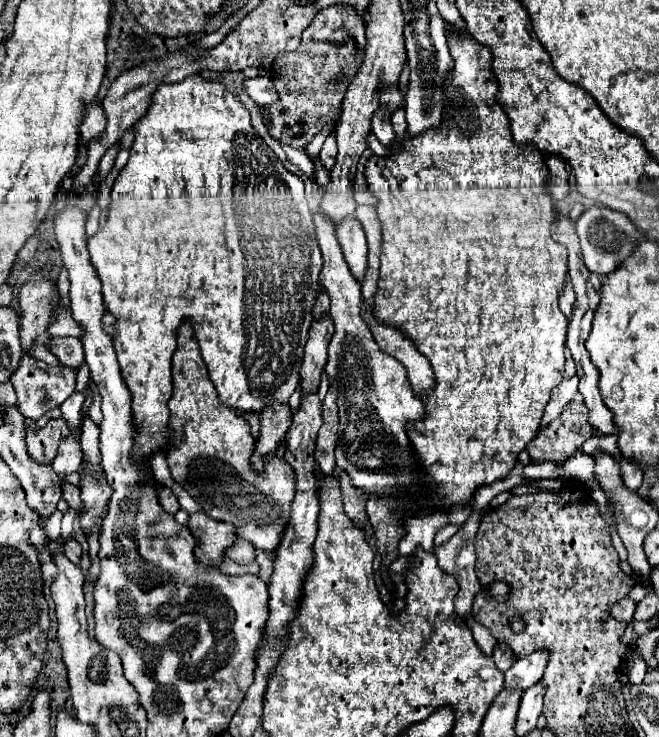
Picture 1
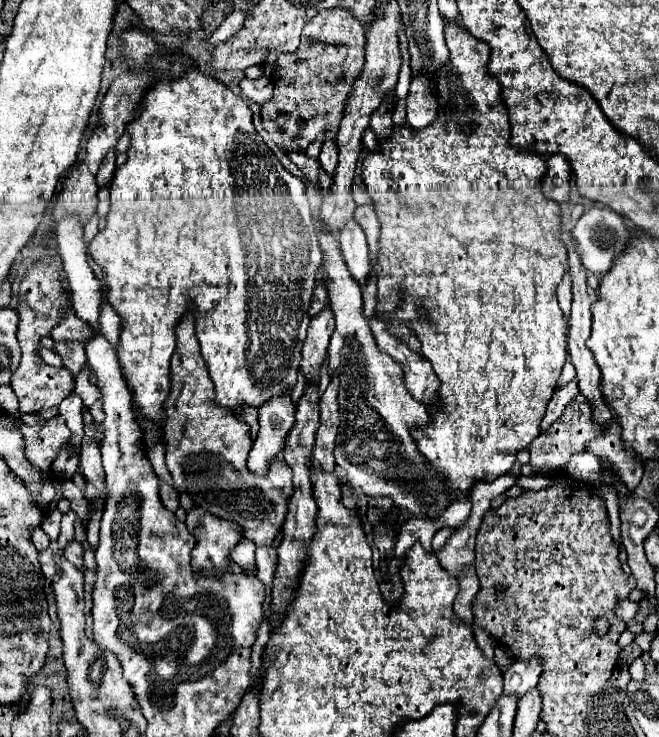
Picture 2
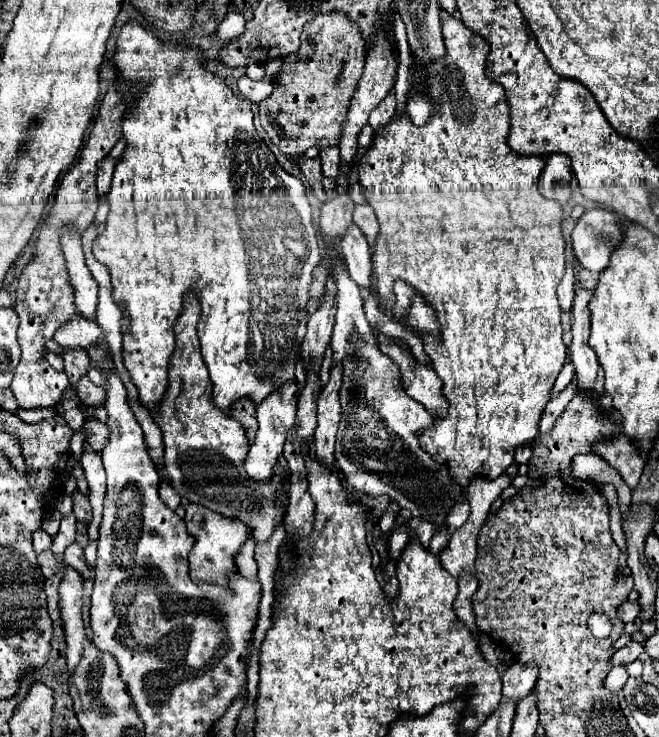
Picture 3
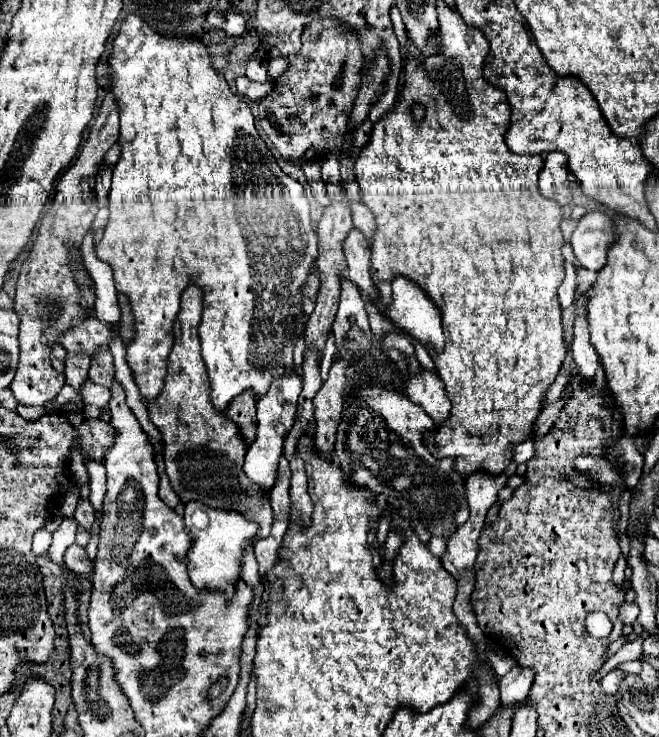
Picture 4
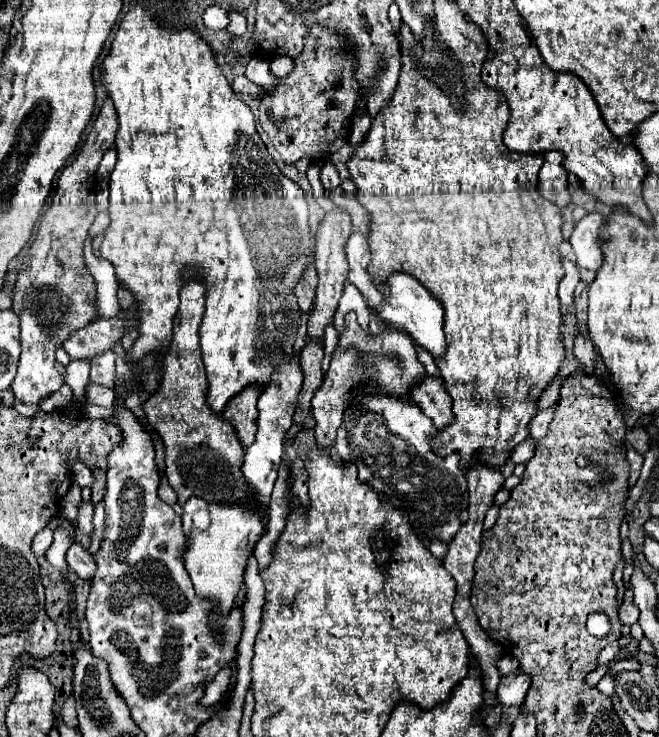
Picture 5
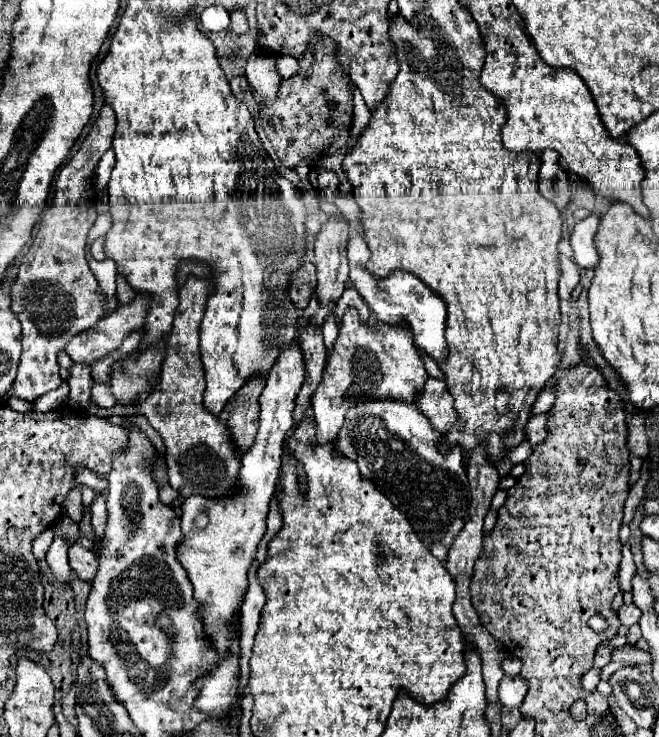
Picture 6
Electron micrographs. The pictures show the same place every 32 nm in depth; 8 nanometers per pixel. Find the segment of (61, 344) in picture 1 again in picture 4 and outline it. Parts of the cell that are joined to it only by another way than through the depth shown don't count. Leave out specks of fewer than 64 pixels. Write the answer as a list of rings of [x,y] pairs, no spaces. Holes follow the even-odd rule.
[[[70,356],[66,360],[66,384],[70,384],[78,394],[88,380],[88,370],[90,370],[90,356]]]

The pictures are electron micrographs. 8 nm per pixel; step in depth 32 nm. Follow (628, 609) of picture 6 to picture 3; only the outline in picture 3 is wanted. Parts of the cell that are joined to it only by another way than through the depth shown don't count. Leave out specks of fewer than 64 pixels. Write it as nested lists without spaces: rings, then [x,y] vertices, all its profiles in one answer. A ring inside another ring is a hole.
[[[624,602],[618,608],[618,618],[622,622],[634,622],[638,614],[640,614],[640,608],[636,608],[636,602]]]

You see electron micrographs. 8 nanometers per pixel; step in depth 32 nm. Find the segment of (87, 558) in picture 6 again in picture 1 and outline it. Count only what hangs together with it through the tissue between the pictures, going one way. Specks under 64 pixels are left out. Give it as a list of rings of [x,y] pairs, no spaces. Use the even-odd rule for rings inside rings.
[[[70,538],[70,540],[66,540],[64,542],[64,546],[62,546],[62,550],[64,550],[64,556],[72,562],[72,564],[80,564],[80,556],[82,556],[82,546],[74,540],[74,538]]]

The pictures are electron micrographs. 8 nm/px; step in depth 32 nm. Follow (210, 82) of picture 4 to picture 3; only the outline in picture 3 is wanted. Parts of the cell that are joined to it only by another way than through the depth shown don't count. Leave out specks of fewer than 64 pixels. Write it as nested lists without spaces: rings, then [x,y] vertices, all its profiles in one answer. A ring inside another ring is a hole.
[[[130,20],[120,30],[120,36],[116,40],[116,54],[114,54],[112,62],[114,62],[114,68],[118,74],[118,78],[116,78],[118,92],[126,104],[126,112],[122,118],[122,138],[126,140],[126,148],[114,168],[112,188],[108,192],[108,202],[110,202],[108,222],[106,222],[104,232],[94,240],[92,250],[94,250],[96,260],[110,268],[114,298],[118,304],[124,302],[124,306],[132,318],[130,334],[124,336],[124,364],[130,372],[132,382],[136,384],[136,388],[140,392],[140,402],[148,410],[156,408],[166,392],[169,358],[175,348],[173,325],[182,310],[184,292],[194,288],[198,292],[200,304],[202,304],[202,314],[200,314],[200,322],[198,322],[198,338],[201,342],[202,358],[208,366],[209,377],[212,388],[214,388],[213,402],[220,409],[227,410],[232,406],[234,400],[238,400],[242,396],[250,396],[258,404],[260,400],[264,400],[264,396],[268,396],[278,386],[278,382],[294,378],[296,348],[306,334],[308,286],[312,282],[312,270],[320,262],[320,248],[318,248],[318,238],[314,236],[306,188],[296,176],[290,176],[288,172],[282,170],[276,156],[270,152],[270,148],[264,144],[264,140],[256,134],[250,102],[236,96],[220,76],[216,76],[214,72],[210,72],[206,68],[206,58],[202,56],[200,46],[160,40],[144,24],[140,24],[138,20]]]

